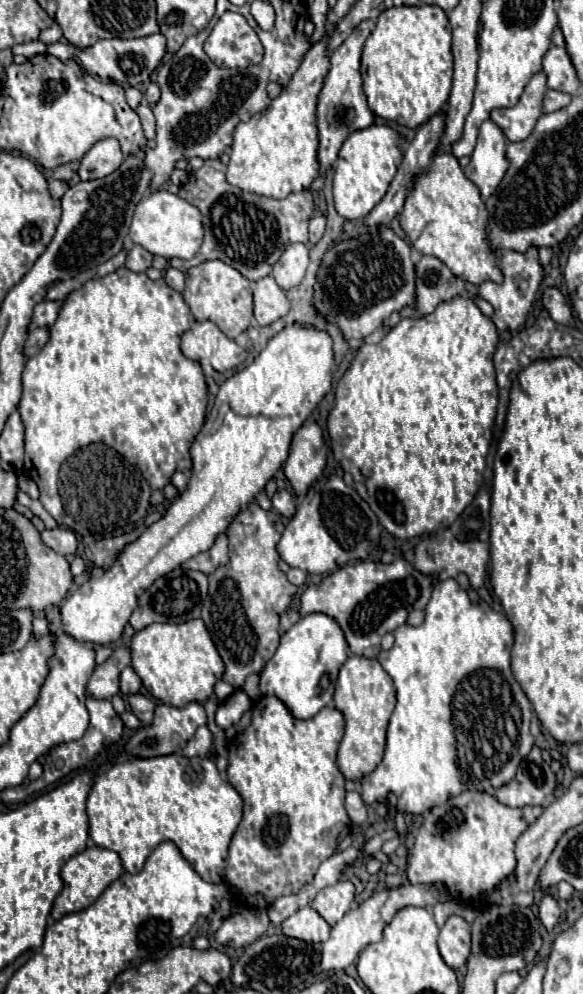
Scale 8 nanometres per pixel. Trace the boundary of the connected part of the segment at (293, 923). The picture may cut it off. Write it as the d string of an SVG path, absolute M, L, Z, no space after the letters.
M303 907L297 913L293 913L289 919L281 923L283 933L287 937L303 939L309 943L319 943L327 941L329 937L329 923L313 909L313 907Z

